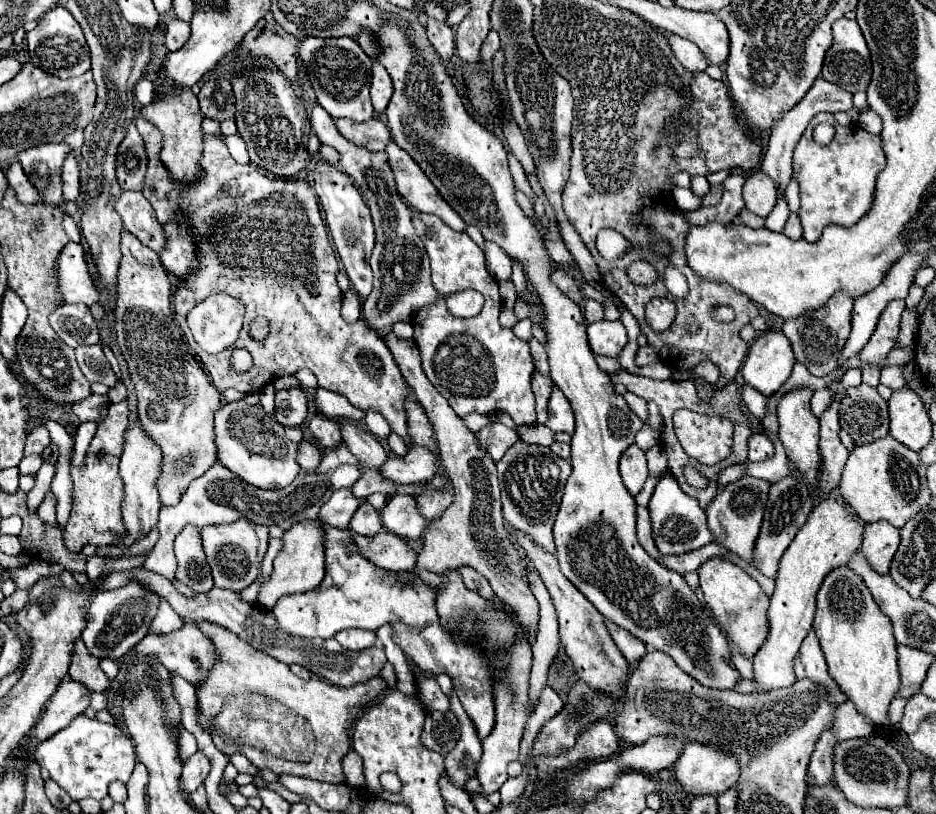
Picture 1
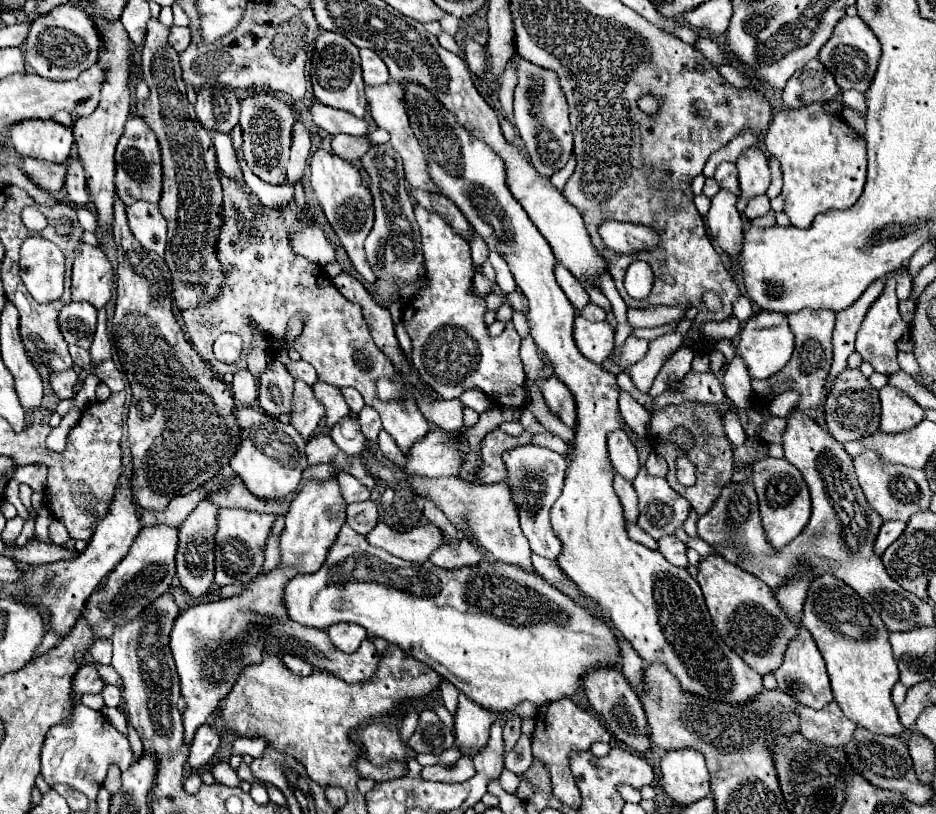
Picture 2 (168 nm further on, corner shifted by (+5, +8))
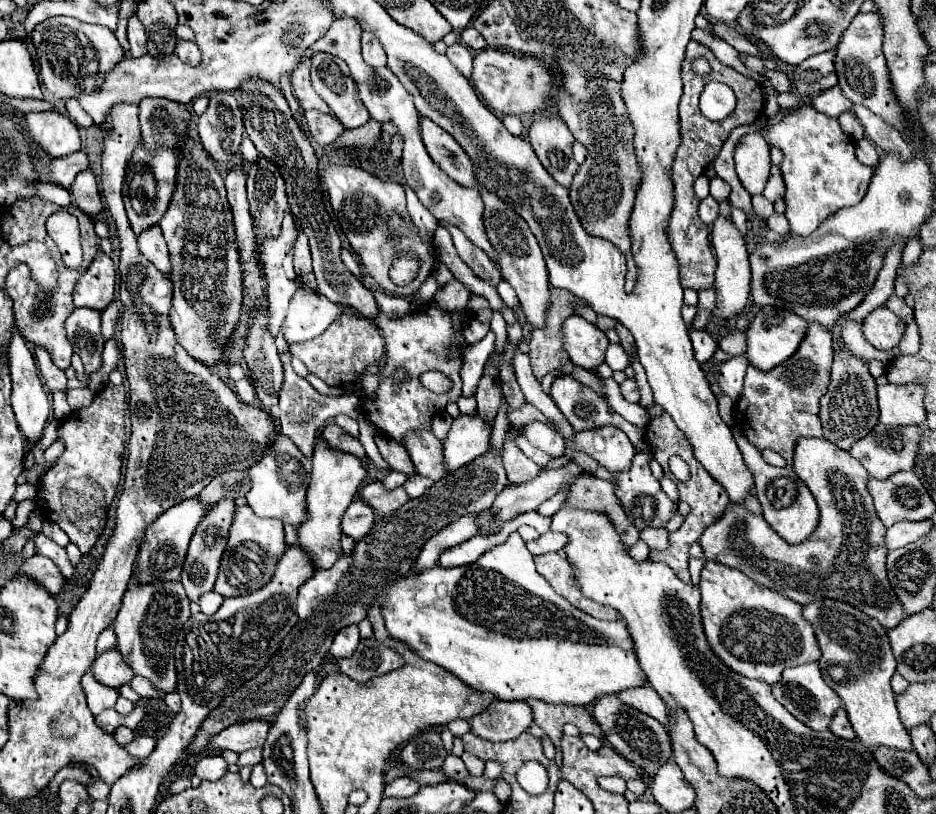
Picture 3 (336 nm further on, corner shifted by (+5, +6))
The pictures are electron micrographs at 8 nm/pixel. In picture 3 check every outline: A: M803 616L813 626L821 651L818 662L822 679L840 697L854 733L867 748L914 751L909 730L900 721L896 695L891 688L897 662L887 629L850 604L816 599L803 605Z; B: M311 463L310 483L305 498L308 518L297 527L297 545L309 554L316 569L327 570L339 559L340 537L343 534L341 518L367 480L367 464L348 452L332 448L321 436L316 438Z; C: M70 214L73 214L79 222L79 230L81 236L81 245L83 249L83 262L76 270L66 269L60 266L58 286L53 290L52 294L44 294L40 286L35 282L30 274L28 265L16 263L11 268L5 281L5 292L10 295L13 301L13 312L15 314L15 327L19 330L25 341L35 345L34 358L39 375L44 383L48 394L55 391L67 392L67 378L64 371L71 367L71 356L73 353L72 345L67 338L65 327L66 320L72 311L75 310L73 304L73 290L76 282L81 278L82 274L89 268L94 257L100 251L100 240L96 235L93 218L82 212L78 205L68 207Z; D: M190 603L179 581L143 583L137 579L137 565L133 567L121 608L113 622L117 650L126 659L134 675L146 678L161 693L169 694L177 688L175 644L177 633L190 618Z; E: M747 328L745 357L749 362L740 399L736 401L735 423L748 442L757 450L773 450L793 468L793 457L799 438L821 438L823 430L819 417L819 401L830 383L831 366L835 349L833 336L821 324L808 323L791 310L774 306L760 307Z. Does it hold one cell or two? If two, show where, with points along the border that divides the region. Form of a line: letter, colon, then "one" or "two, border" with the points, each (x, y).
A: one
B: one
C: two, border (35, 345), (41, 345), (63, 371)
D: one
E: two, border (808, 323), (803, 339), (786, 359), (765, 371), (749, 364)

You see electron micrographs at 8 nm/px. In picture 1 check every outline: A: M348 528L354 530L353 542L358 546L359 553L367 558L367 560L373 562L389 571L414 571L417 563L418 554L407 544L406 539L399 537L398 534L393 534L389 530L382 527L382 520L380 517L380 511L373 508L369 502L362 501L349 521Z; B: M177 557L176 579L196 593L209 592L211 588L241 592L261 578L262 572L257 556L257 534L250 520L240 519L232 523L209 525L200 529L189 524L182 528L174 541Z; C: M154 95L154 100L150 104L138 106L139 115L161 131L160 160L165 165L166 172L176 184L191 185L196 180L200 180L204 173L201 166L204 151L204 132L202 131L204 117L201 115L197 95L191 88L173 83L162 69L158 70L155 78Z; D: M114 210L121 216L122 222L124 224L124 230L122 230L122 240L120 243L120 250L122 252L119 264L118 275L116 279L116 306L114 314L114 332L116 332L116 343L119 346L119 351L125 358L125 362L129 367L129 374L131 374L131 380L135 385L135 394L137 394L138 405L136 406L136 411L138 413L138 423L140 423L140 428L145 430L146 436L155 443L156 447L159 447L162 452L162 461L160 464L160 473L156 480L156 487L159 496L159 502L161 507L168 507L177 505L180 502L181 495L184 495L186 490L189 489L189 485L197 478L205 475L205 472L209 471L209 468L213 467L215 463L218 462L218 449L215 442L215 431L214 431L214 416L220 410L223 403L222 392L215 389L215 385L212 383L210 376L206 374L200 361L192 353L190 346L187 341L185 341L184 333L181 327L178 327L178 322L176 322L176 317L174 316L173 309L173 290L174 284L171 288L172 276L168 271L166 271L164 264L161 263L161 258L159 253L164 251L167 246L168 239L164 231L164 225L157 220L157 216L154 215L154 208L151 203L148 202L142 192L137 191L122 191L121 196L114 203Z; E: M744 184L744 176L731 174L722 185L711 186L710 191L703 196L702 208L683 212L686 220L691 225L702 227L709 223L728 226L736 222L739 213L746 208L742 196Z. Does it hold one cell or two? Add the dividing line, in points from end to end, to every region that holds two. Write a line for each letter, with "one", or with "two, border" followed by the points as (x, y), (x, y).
A: two, border (382, 528), (370, 536), (354, 533)
B: two, border (200, 529), (202, 547), (206, 562), (210, 567), (214, 586)
C: one
D: two, border (124, 230), (130, 231), (142, 243), (158, 253)
E: two, border (723, 184), (720, 199), (712, 205), (702, 207)

